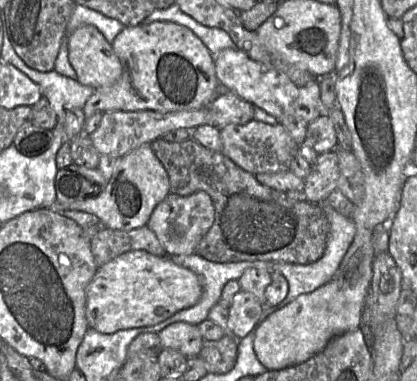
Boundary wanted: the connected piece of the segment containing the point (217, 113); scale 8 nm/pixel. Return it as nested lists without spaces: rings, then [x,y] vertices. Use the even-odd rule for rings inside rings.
[[[225,90],[208,106],[207,124],[218,128],[229,124],[245,124],[253,119],[254,106],[235,94]]]

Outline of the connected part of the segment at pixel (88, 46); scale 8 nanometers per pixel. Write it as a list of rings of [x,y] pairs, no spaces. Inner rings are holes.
[[[90,24],[81,25],[70,35],[68,59],[76,72],[76,80],[94,90],[112,86],[122,73],[112,44]]]

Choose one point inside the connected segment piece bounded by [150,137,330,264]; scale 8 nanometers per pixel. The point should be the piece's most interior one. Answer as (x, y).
(252, 221)

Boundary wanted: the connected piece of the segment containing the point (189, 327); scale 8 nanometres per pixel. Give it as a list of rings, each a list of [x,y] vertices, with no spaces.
[[[176,322],[158,334],[163,348],[173,349],[187,358],[199,357],[204,339],[197,325]]]

